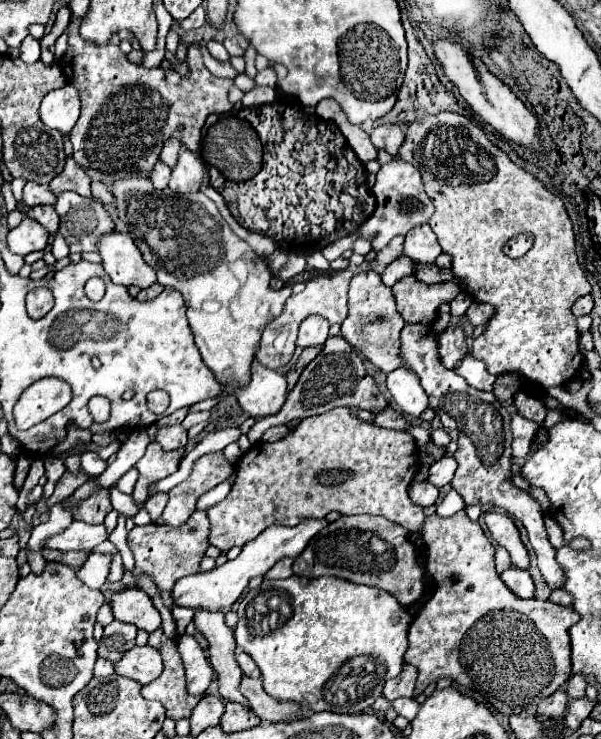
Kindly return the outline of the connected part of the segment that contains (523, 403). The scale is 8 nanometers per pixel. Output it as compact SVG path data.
M518 391L518 393L514 395L514 407L516 407L516 411L518 411L522 417L526 417L526 419L538 423L538 425L542 425L544 419L546 419L546 415L548 415L548 409L546 409L546 405L542 403L542 399L532 397L532 395L524 393L524 391Z

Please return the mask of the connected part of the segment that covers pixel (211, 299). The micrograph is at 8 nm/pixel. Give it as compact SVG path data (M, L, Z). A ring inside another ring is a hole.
M136 175L132 179L114 181L112 193L116 197L118 217L126 223L128 231L132 231L132 239L142 251L144 261L156 271L158 283L174 287L182 293L188 307L188 321L194 333L196 347L200 349L204 363L220 383L218 399L224 401L226 397L232 397L238 389L244 389L250 383L250 365L260 347L262 329L284 311L288 297L292 295L291 286L285 285L279 290L270 289L268 283L272 279L272 271L266 259L256 255L250 245L230 229L220 213L212 215L208 211L216 205L202 191L194 195L174 195L174 191L170 189L154 189L148 177Z

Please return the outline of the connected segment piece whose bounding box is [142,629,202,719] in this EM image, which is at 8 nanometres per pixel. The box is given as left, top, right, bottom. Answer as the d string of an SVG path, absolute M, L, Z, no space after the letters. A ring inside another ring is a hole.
M162 629L150 633L148 645L156 647L164 657L162 675L142 687L142 695L146 699L156 699L166 707L166 715L172 719L190 717L192 709L202 697L192 697L184 685L184 665L180 653L176 651L176 643L164 637Z

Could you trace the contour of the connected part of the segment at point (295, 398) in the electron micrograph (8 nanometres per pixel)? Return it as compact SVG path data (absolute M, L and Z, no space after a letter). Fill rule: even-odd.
M326 339L322 351L304 367L298 383L288 393L288 399L286 399L282 411L278 415L258 420L246 436L253 445L271 427L286 425L294 419L306 419L312 415L320 415L322 411L330 411L334 407L358 407L358 409L366 409L370 413L380 413L390 405L388 405L388 399L382 395L382 391L378 391L378 385L374 383L374 379L364 371L360 355L352 353L350 345L348 345L348 349L344 349L344 343L328 343L328 339Z

